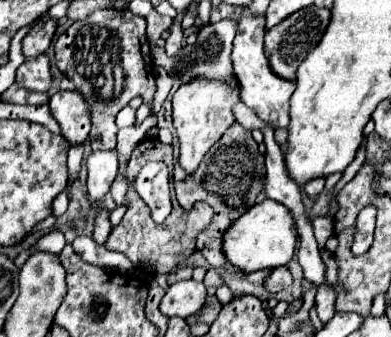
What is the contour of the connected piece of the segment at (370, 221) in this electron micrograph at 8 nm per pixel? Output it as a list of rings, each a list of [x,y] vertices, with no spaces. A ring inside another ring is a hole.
[[[371,206],[361,210],[356,221],[356,233],[352,252],[355,255],[365,254],[373,243],[373,230],[375,230],[375,212]]]

